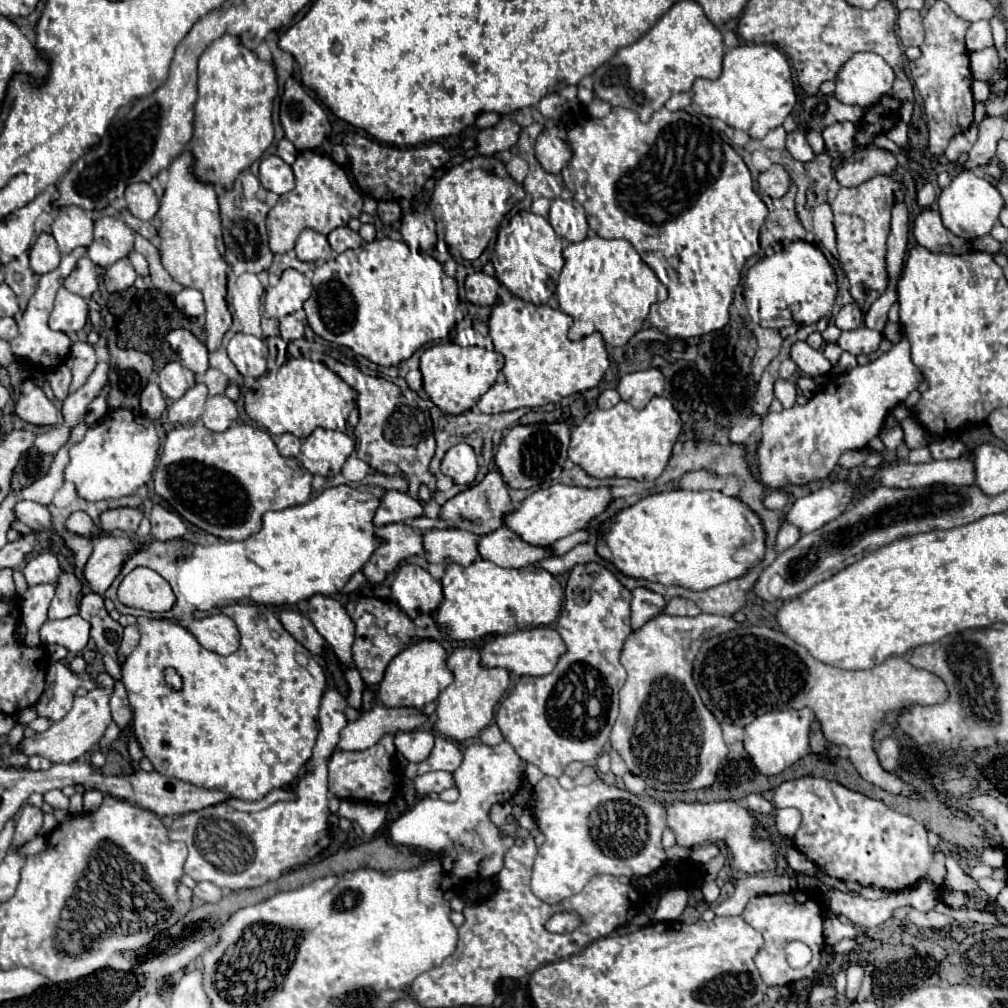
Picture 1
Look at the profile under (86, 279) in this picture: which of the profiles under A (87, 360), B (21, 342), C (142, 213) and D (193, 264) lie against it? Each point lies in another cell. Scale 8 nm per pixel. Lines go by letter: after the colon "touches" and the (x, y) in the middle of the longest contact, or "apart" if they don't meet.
A: apart
B: touches (73, 269)
C: apart
D: apart

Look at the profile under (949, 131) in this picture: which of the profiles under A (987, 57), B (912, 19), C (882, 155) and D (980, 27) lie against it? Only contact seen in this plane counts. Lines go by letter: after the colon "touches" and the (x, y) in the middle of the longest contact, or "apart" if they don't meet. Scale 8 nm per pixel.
A: touches (969, 66)
B: touches (924, 30)
C: apart
D: touches (964, 38)

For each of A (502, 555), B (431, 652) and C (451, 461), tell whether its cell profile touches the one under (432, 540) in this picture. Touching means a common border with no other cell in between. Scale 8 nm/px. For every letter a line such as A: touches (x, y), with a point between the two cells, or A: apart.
A: touches (476, 547)
B: apart
C: apart

